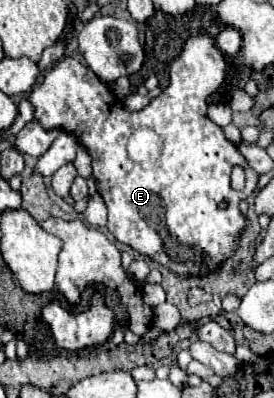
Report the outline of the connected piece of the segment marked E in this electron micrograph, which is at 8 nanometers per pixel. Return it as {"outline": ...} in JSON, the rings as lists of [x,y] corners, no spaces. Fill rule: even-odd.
{"outline":[[[198,35],[198,37],[190,37],[190,39],[186,41],[186,45],[184,45],[182,55],[172,61],[172,65],[170,65],[170,85],[168,85],[156,99],[152,99],[152,103],[146,105],[142,111],[136,111],[136,113],[126,111],[126,109],[122,107],[122,103],[114,97],[114,93],[108,89],[108,85],[102,83],[102,81],[94,75],[94,71],[90,71],[88,67],[84,67],[80,61],[76,61],[76,59],[72,59],[72,57],[66,57],[66,59],[62,59],[60,63],[56,63],[56,65],[52,67],[52,71],[46,73],[44,81],[32,89],[32,95],[30,95],[30,103],[34,105],[34,119],[40,121],[42,127],[46,127],[46,129],[60,127],[60,129],[64,129],[64,131],[74,133],[76,139],[78,139],[82,145],[86,145],[88,151],[92,153],[92,157],[94,157],[92,169],[94,169],[94,177],[98,179],[98,193],[102,195],[102,199],[104,199],[104,203],[106,203],[106,207],[108,207],[108,225],[106,225],[108,231],[110,231],[120,243],[130,245],[130,247],[136,249],[140,255],[154,259],[156,263],[160,263],[162,267],[170,269],[170,271],[172,271],[174,275],[178,275],[178,277],[204,277],[204,275],[208,275],[210,271],[218,271],[220,265],[236,251],[236,247],[238,247],[238,243],[240,243],[240,237],[244,235],[244,231],[246,231],[248,225],[250,225],[248,217],[238,209],[238,203],[240,203],[244,197],[252,195],[252,191],[256,189],[256,183],[258,183],[258,173],[246,163],[246,159],[244,159],[244,155],[238,151],[238,147],[224,137],[222,129],[220,129],[216,123],[212,123],[210,117],[208,117],[208,113],[206,113],[206,109],[208,109],[206,99],[208,99],[210,93],[214,93],[214,91],[222,85],[224,77],[226,77],[226,57],[224,57],[224,53],[216,47],[216,43],[214,43],[212,37],[208,37],[208,35]],[[236,165],[244,167],[244,171],[246,171],[246,187],[244,187],[242,191],[234,191],[234,189],[230,187],[230,173],[232,173],[232,169],[234,169]],[[222,201],[228,203],[226,209],[220,207]]]}

